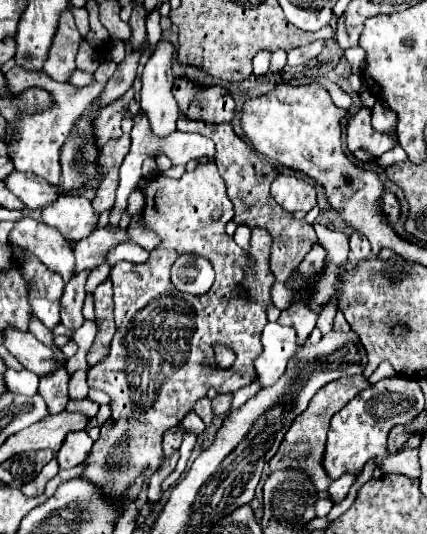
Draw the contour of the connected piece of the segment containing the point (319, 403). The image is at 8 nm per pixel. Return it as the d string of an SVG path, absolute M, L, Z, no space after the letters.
M364 375L342 377L340 381L332 381L332 385L324 385L324 389L320 389L316 393L316 397L312 397L308 409L304 413L300 413L300 417L296 417L296 421L292 423L292 427L284 435L284 441L280 443L278 453L268 461L270 469L300 469L300 471L304 471L304 473L308 473L312 477L312 481L314 481L318 491L326 491L330 487L330 477L324 471L322 459L324 459L326 433L330 429L330 419L342 407L346 407L348 401L352 401L368 385L370 383L368 383L368 379Z

